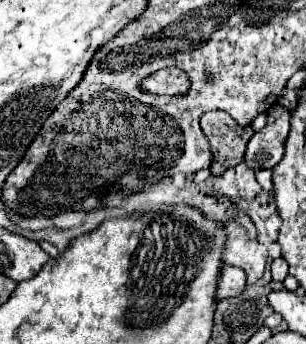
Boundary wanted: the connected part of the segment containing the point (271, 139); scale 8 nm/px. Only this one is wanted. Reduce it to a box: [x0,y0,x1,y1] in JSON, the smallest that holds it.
[244,106,290,170]

